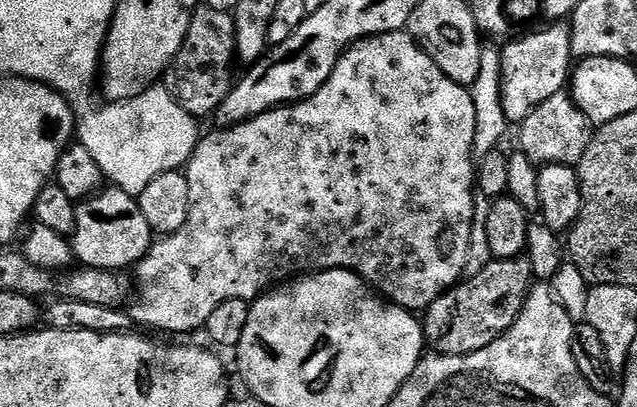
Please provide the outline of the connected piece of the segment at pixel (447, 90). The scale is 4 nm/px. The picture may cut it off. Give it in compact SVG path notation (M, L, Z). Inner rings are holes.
M407 32L384 33L381 37L357 41L340 58L330 79L326 79L314 95L304 101L295 101L293 105L281 105L237 125L216 127L213 133L205 132L197 141L196 150L186 166L190 183L190 215L177 233L161 236L135 266L134 289L137 294L140 292L140 298L130 305L133 322L148 329L161 329L164 333L200 331L206 319L210 319L211 313L218 308L218 303L226 303L226 299L242 299L251 303L260 294L287 282L293 275L325 273L331 269L349 269L394 305L409 311L427 309L434 299L441 297L465 276L468 267L470 235L476 210L476 165L472 156L475 122L471 88L442 75L442 71L438 71L438 63L434 63L434 59L430 59L430 55L426 55L426 51Z

